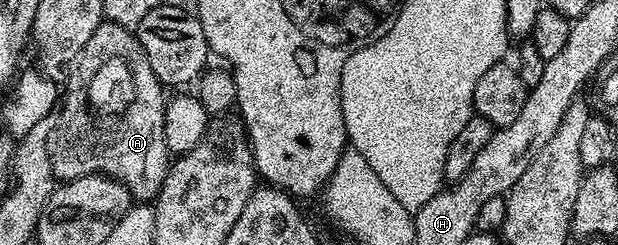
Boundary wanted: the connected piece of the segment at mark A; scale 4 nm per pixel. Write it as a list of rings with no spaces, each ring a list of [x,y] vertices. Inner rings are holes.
[[[102,22],[94,30],[94,38],[86,42],[75,61],[76,77],[62,96],[59,109],[64,129],[56,149],[51,149],[52,173],[57,181],[77,180],[83,176],[110,176],[125,184],[140,202],[152,202],[168,177],[170,153],[164,137],[165,85],[154,74],[146,50],[131,28]],[[128,92],[129,104],[109,124],[96,120],[100,104],[120,104]]]

